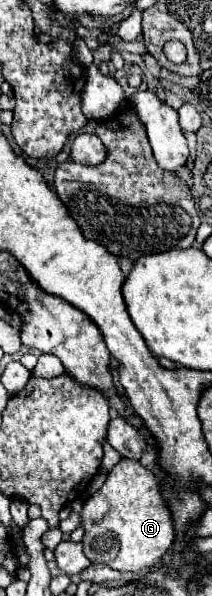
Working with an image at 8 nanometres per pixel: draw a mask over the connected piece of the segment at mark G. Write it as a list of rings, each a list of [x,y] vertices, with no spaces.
[[[121,458],[107,474],[101,490],[89,496],[81,508],[81,526],[85,530],[81,542],[83,552],[91,562],[107,564],[119,572],[153,568],[173,546],[175,530],[171,520],[171,512],[161,498],[153,472],[137,460]]]

